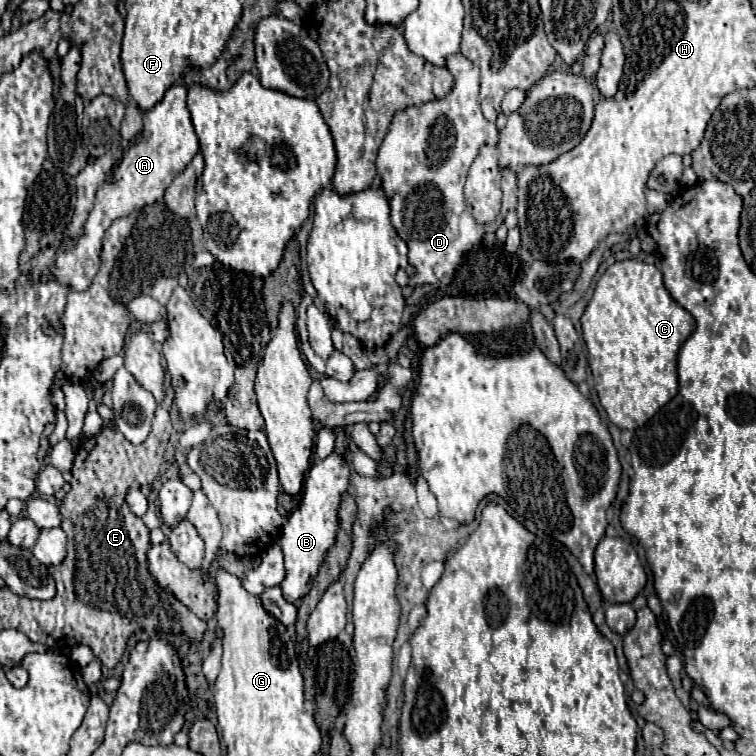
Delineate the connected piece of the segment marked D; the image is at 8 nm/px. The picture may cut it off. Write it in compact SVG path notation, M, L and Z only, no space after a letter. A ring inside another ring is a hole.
M463 54L449 56L447 68L455 76L451 94L443 100L397 112L375 162L381 190L391 206L391 224L409 248L409 264L417 268L415 276L397 274L397 282L411 288L423 284L449 286L463 256L487 232L495 232L505 214L517 206L517 176L511 170L503 170L503 210L499 218L489 226L481 226L469 216L463 200L467 170L481 144L497 144L499 130L481 114L479 68Z

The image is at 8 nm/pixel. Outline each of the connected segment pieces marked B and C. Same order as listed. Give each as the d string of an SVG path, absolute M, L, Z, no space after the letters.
M337 452L329 454L325 460L319 460L311 470L305 480L305 492L299 508L289 516L287 524L281 528L281 536L277 544L283 550L285 556L285 568L287 576L281 584L283 596L287 600L299 602L311 588L313 578L317 576L319 568L323 566L323 560L329 552L329 548L335 544L339 520L339 504L341 504L341 494L349 490L349 478L351 478L351 468L343 456Z
M631 258L609 266L581 316L581 328L599 402L615 426L637 430L677 394L677 354L695 330L695 318L671 298L655 264Z

